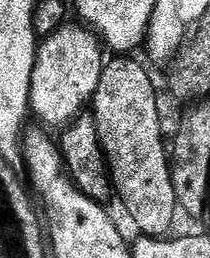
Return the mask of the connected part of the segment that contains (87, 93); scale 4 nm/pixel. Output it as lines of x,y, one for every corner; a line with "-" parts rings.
68,24
62,26
57,33
49,38
42,39
35,56
35,67
31,77
31,109
30,113
40,118
42,125
47,128
59,126
66,128
88,109
98,90
101,74
105,65
105,47
94,30
82,24

